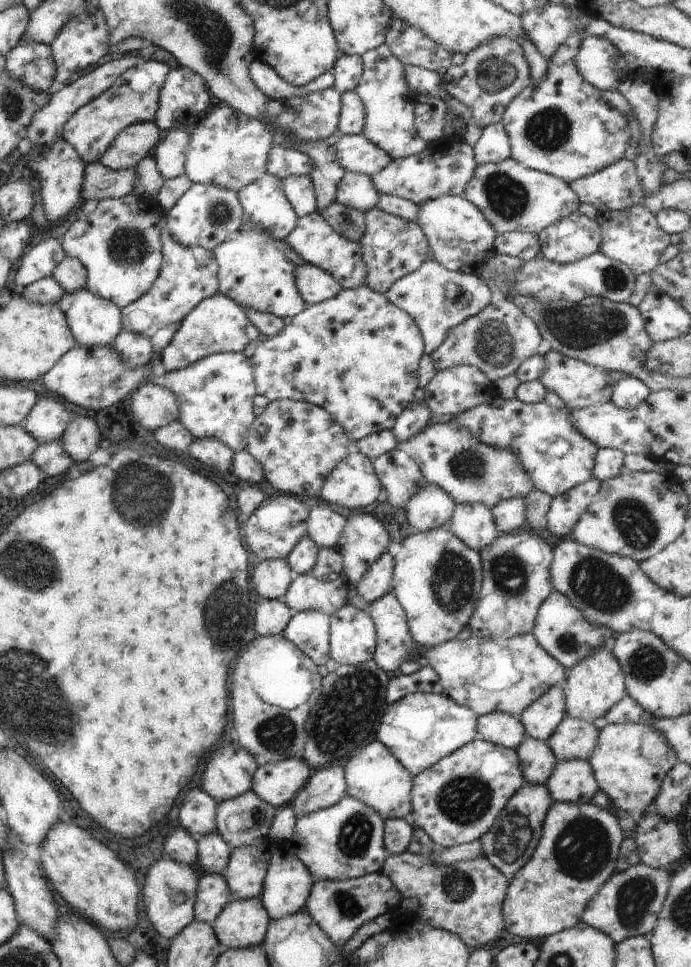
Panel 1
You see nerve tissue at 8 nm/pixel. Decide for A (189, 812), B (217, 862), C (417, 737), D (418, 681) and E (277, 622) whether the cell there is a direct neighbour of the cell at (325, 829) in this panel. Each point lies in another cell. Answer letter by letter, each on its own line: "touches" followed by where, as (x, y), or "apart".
A: apart
B: apart
C: apart
D: apart
E: apart

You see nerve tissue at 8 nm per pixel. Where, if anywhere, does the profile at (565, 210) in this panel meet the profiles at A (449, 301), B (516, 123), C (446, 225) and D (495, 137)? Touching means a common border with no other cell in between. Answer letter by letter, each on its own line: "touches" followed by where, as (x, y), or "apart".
A: apart
B: touches (538, 170)
C: touches (480, 213)
D: touches (492, 162)

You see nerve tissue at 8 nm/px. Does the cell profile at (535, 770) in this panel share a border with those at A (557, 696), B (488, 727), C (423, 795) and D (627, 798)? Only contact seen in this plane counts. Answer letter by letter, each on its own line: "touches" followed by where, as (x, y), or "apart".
A: touches (534, 738)
B: touches (518, 743)
C: touches (519, 767)
D: apart

